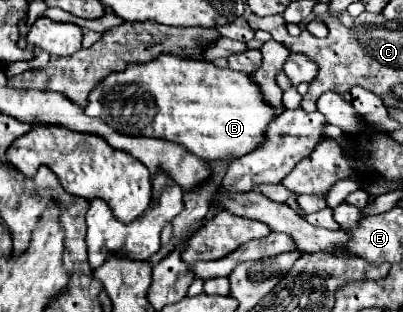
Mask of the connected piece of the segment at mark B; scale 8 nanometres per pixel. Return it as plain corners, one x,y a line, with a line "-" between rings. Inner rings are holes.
162,55
154,63
108,75
92,91
84,111
104,119
124,135
180,143
204,161
240,159
252,153
266,143
268,125
276,117
250,75
214,67
210,61
190,63
190,59
174,59
174,55

